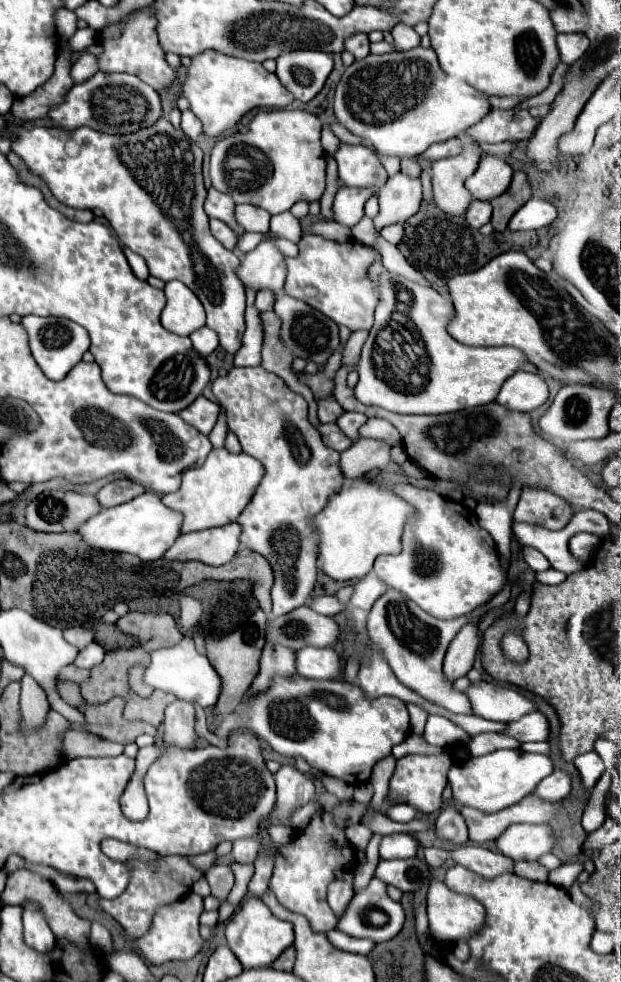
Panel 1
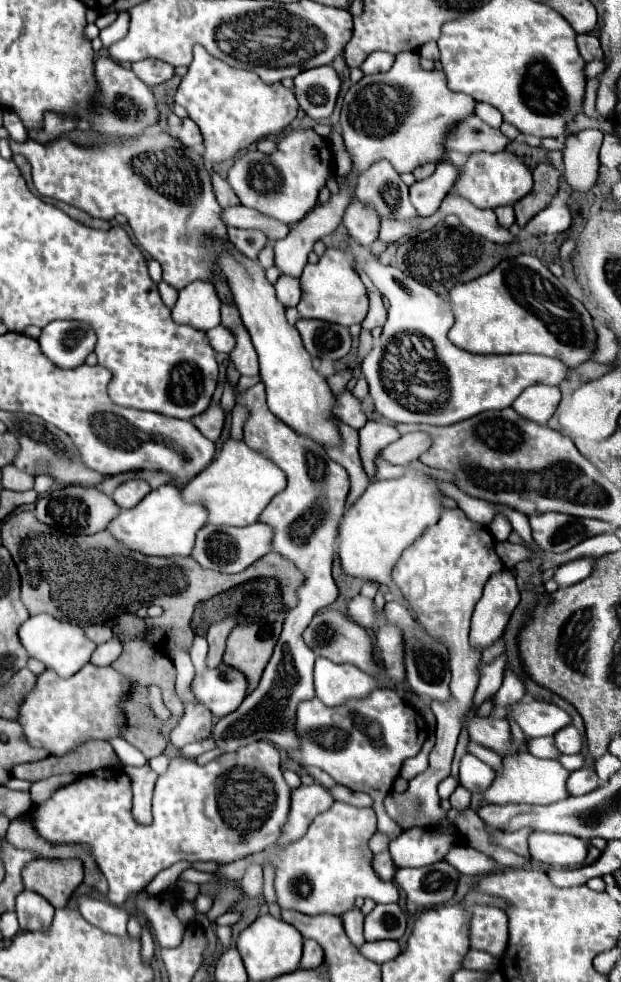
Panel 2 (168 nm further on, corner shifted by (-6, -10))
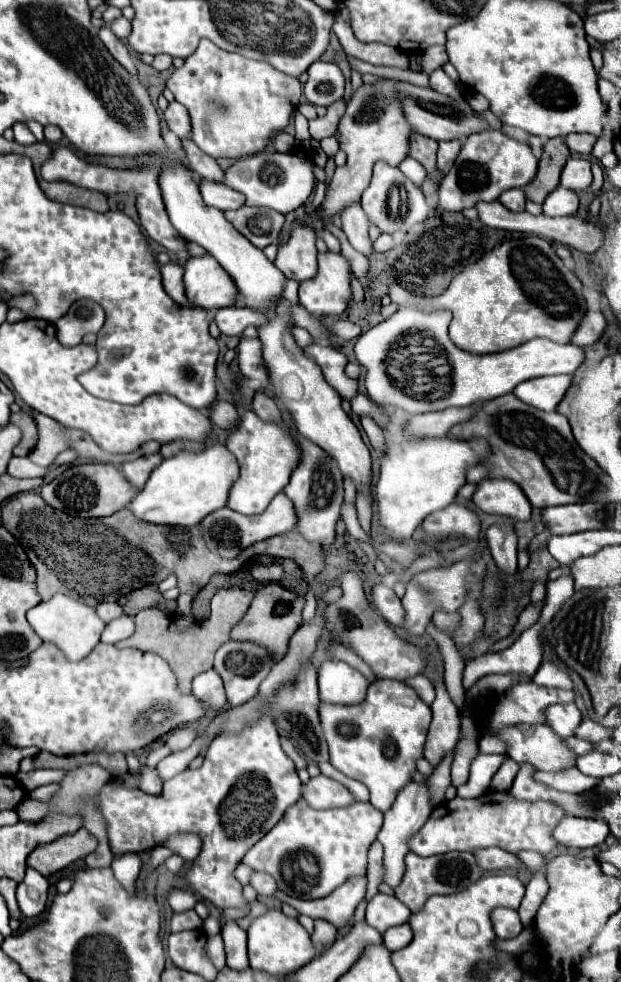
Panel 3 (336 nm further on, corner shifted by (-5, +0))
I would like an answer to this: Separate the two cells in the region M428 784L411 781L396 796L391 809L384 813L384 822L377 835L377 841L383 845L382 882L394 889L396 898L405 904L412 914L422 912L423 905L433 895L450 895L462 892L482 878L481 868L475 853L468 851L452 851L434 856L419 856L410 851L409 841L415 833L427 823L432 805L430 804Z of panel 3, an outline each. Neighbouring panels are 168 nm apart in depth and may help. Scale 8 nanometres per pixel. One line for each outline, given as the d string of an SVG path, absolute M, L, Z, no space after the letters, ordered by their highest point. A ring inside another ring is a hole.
M411 781L396 796L395 803L391 806L391 809L384 813L384 822L376 839L383 845L384 849L382 882L393 889L397 888L403 881L403 875L406 872L405 857L410 852L409 841L427 823L427 819L431 814L432 805L430 804L429 794L426 782L418 784Z
M410 851L405 857L406 872L401 884L394 888L396 898L405 904L412 914L422 912L423 905L433 895L450 895L462 892L482 878L484 868L481 868L475 853L468 851L452 851L434 856L419 856Z

